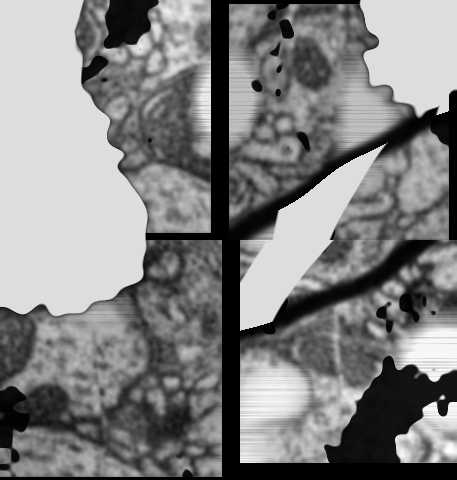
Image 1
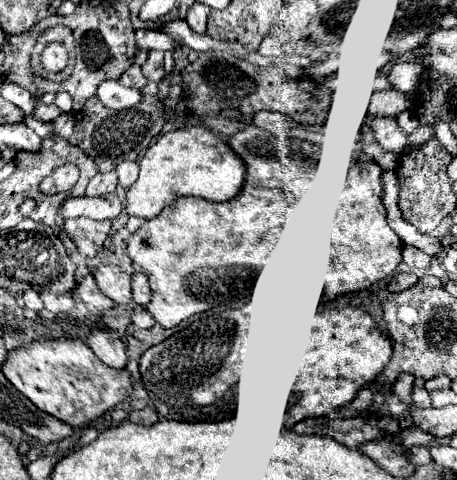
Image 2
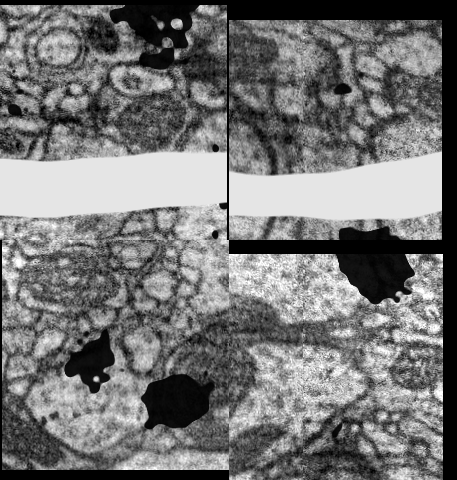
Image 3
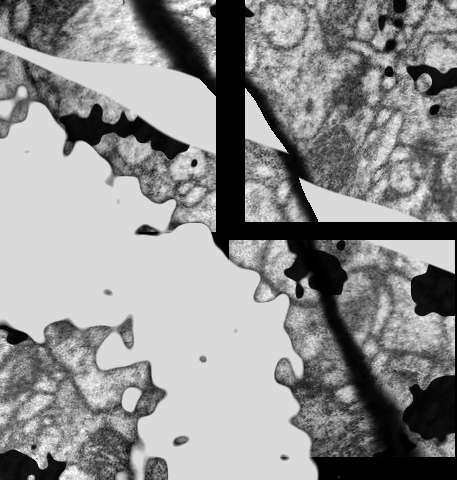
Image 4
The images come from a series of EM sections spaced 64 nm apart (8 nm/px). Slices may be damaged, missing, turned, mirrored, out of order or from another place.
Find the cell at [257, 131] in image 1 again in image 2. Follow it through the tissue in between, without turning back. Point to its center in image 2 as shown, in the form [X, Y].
[48, 114]

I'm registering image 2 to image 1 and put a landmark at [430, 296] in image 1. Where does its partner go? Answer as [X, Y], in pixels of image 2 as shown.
[438, 79]

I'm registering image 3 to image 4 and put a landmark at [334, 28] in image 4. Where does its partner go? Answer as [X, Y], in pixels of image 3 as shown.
[33, 151]

